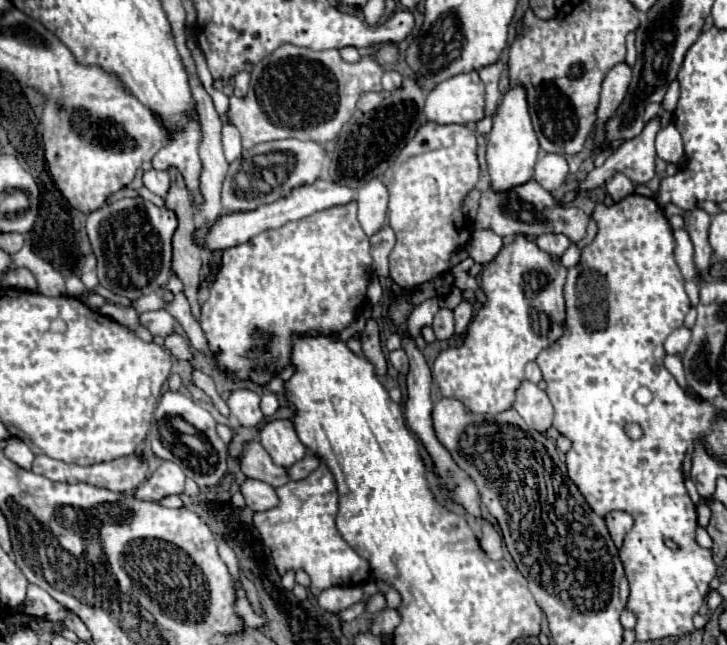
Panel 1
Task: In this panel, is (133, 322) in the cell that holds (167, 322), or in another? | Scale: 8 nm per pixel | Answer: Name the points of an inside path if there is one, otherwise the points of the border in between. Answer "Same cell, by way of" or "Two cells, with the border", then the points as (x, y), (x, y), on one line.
Two cells, with the border (140, 313), (142, 324), (146, 325), (146, 328), (153, 334), (153, 337)

